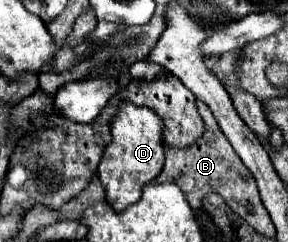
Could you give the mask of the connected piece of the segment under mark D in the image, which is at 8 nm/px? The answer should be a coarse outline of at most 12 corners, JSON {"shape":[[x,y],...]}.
{"shape":[[118,103],[98,165],[124,211],[164,167],[162,121]]}

